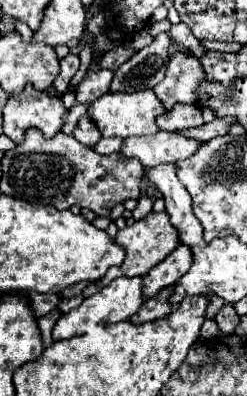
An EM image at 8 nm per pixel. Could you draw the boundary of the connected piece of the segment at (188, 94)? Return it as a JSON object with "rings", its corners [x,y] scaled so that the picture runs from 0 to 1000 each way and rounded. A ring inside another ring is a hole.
{"rings":[[[704,134],[672,194],[623,220],[623,235],[672,275],[696,275],[713,260],[785,260],[794,225],[826,194],[826,174],[794,144],[769,134]]]}

